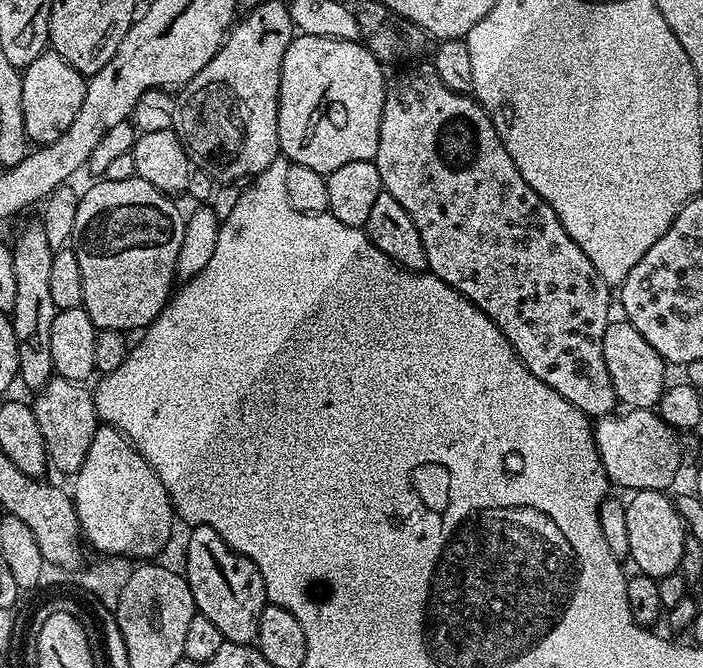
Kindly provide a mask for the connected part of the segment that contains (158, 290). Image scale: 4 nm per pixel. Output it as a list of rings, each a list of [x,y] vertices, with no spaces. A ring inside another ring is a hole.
[[[131,176],[125,180],[109,180],[100,178],[93,188],[88,188],[82,192],[80,201],[78,202],[78,214],[74,214],[74,230],[72,231],[72,239],[70,247],[78,258],[78,268],[82,270],[82,298],[84,303],[82,307],[86,310],[86,314],[90,314],[90,318],[94,322],[97,330],[105,328],[106,330],[118,330],[125,334],[132,334],[132,331],[143,330],[152,324],[158,314],[168,303],[173,291],[174,283],[177,279],[176,263],[178,262],[178,249],[182,246],[182,234],[184,233],[185,213],[176,209],[177,201],[169,198],[160,192],[154,186],[150,186],[150,182],[141,180],[139,176]]]

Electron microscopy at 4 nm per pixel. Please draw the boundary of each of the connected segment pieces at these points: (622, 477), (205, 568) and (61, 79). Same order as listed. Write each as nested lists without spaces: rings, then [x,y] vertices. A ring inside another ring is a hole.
[[[628,408],[621,416],[609,414],[595,421],[596,449],[602,466],[613,485],[621,484],[627,490],[655,488],[664,490],[675,472],[682,468],[680,459],[684,448],[680,445],[677,429],[664,420],[659,411],[651,408]]]
[[[197,524],[191,529],[188,545],[184,548],[184,568],[182,575],[188,581],[190,594],[194,594],[194,602],[199,615],[210,618],[218,630],[222,630],[225,641],[229,644],[252,644],[258,634],[258,618],[262,618],[264,605],[268,603],[266,586],[262,582],[262,574],[258,566],[250,558],[238,554],[214,530],[205,524]]]
[[[46,50],[34,58],[22,72],[22,114],[29,141],[43,146],[58,139],[66,126],[74,122],[78,110],[82,110],[85,94],[86,78],[57,52]]]

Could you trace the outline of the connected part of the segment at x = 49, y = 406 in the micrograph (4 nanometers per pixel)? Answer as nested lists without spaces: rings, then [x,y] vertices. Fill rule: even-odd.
[[[53,375],[43,388],[35,393],[31,401],[34,414],[38,418],[38,430],[42,430],[42,438],[46,442],[48,458],[53,469],[60,472],[74,474],[86,462],[86,450],[90,450],[90,442],[94,442],[94,434],[98,427],[98,417],[96,415],[96,398],[91,391],[84,389],[85,385],[78,380],[67,380],[58,375]]]

